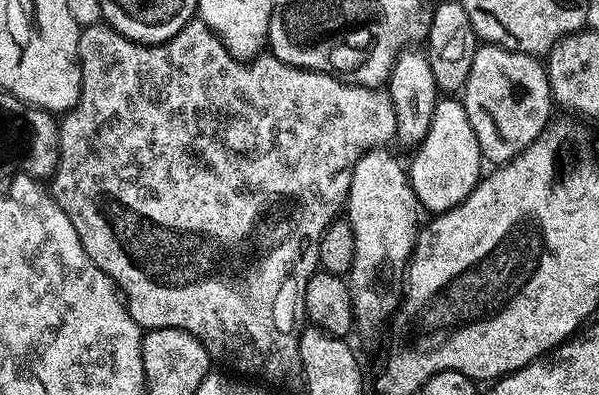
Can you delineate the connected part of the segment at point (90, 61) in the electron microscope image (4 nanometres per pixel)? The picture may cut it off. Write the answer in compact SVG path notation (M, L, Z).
M201 18L189 20L163 44L138 44L124 38L124 34L105 22L87 24L78 34L78 63L82 65L82 96L76 106L61 117L58 126L58 166L52 177L52 196L64 214L68 214L68 222L76 226L76 234L88 258L92 258L98 269L114 281L124 297L130 317L139 328L184 330L204 346L215 365L246 378L299 379L302 363L298 349L298 319L301 321L306 315L304 290L312 274L320 268L320 238L343 211L359 158L395 139L398 131L396 110L389 91L382 86L369 88L363 84L347 84L336 76L285 64L272 54L259 54L249 62L238 60L226 49L217 32Z

